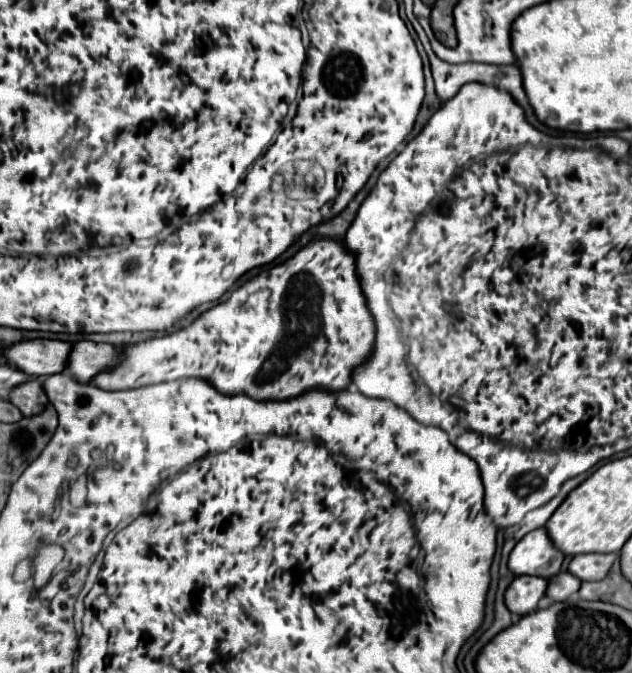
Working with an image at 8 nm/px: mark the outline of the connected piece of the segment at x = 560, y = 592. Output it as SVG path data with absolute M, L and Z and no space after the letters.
M558 573L554 577L548 579L548 587L546 587L546 597L556 601L566 601L572 593L576 593L580 589L580 579L574 577L572 573Z

